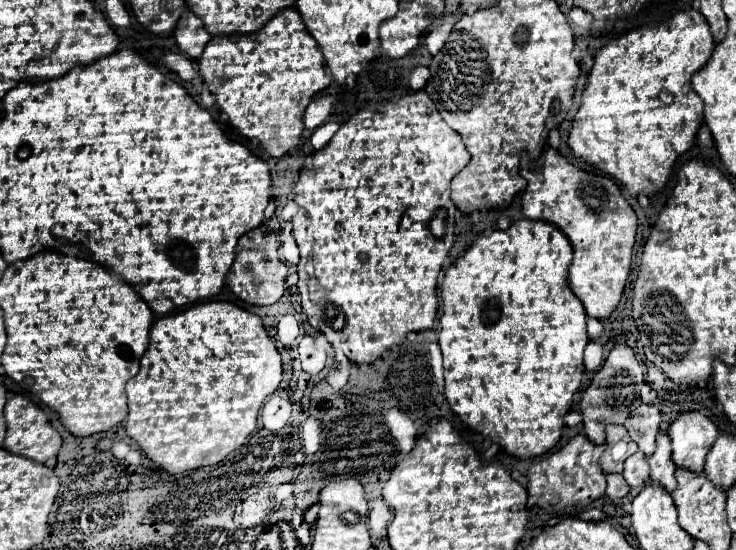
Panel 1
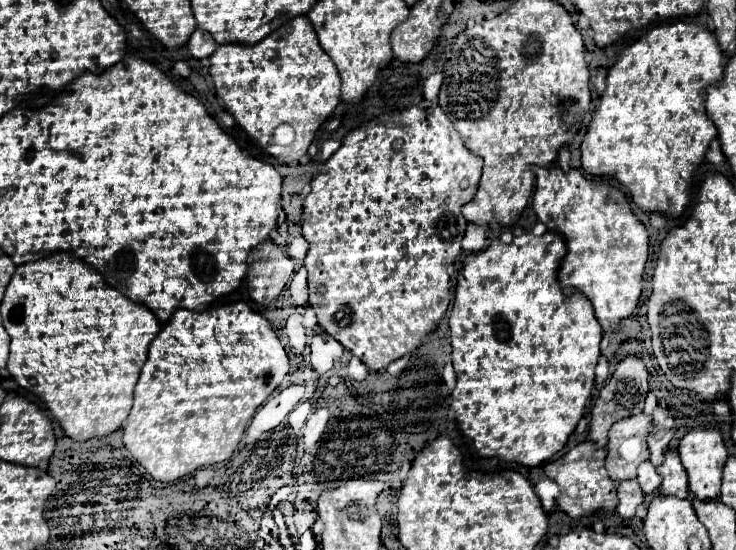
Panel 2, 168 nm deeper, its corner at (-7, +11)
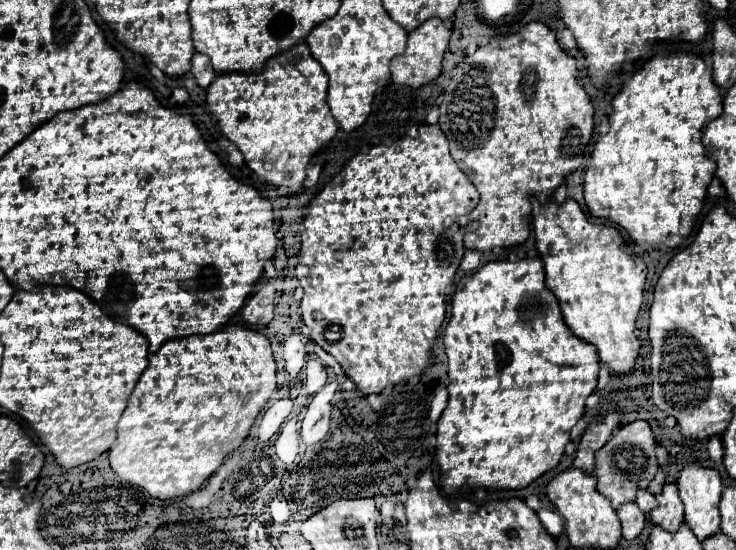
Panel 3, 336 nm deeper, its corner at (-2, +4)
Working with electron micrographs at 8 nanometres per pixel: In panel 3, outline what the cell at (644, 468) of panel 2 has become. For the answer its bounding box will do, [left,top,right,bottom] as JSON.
[636,489,656,513]

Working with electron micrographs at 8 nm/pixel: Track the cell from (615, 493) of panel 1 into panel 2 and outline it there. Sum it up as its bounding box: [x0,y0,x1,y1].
[617,480,645,518]

